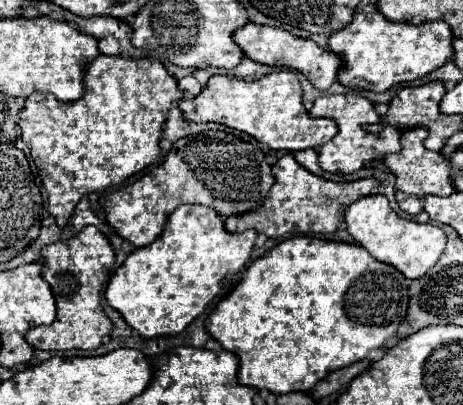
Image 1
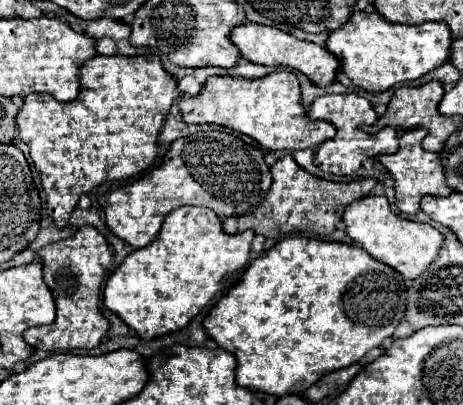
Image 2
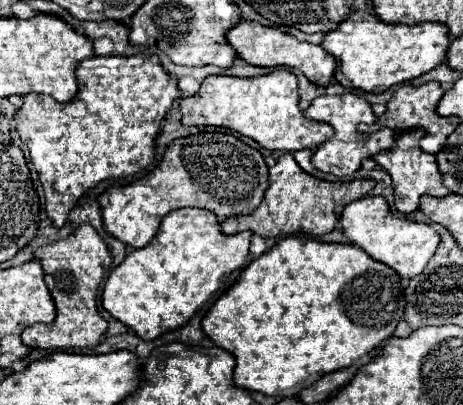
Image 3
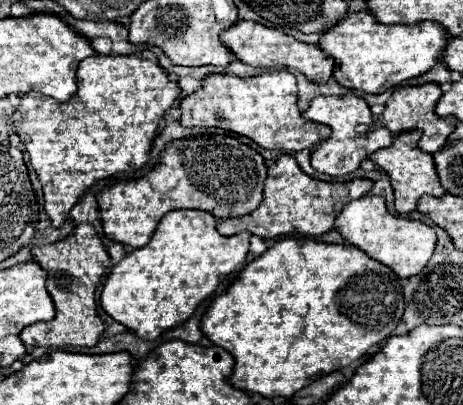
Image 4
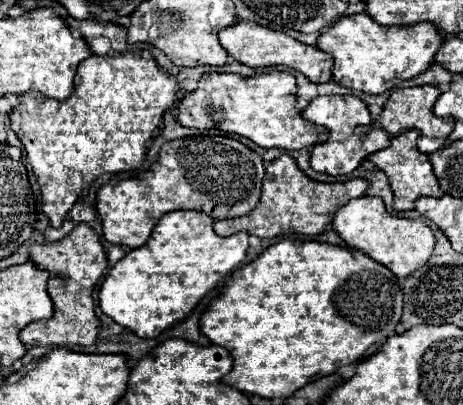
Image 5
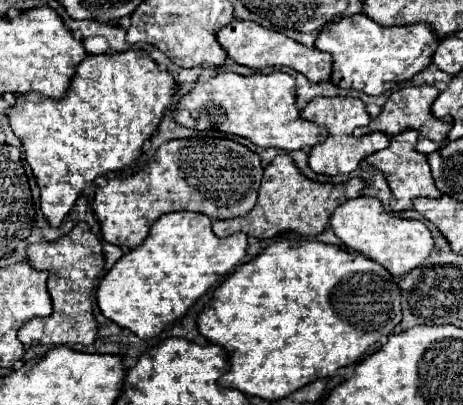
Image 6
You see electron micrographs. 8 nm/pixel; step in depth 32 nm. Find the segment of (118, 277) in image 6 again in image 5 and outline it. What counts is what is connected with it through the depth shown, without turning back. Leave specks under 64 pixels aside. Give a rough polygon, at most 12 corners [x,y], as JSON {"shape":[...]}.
{"shape":[[204,212],[164,214],[98,304],[140,338],[184,320],[246,258]]}

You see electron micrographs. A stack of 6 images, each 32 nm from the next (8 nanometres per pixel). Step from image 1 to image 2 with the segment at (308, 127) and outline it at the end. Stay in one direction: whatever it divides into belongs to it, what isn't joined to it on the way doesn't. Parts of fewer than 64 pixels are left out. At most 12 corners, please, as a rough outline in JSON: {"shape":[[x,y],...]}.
{"shape":[[210,76],[186,124],[226,126],[268,150],[336,132],[300,104],[298,78]]}

